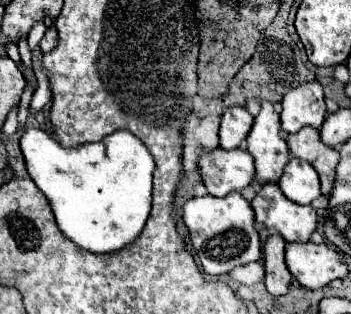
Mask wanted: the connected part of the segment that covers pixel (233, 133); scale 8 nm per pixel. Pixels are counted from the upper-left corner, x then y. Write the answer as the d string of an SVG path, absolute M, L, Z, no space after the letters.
M230 107L222 115L222 125L220 125L220 147L222 149L238 149L246 135L250 133L254 123L254 117L248 113L244 107Z

